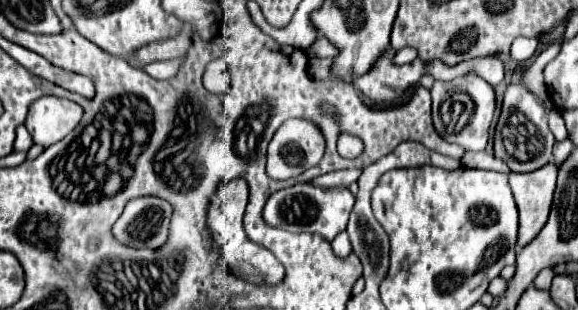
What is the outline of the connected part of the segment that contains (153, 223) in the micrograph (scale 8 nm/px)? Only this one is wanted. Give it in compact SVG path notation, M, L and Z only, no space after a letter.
M137 197L125 205L123 215L113 225L119 241L131 247L159 249L169 237L173 207L161 197Z

